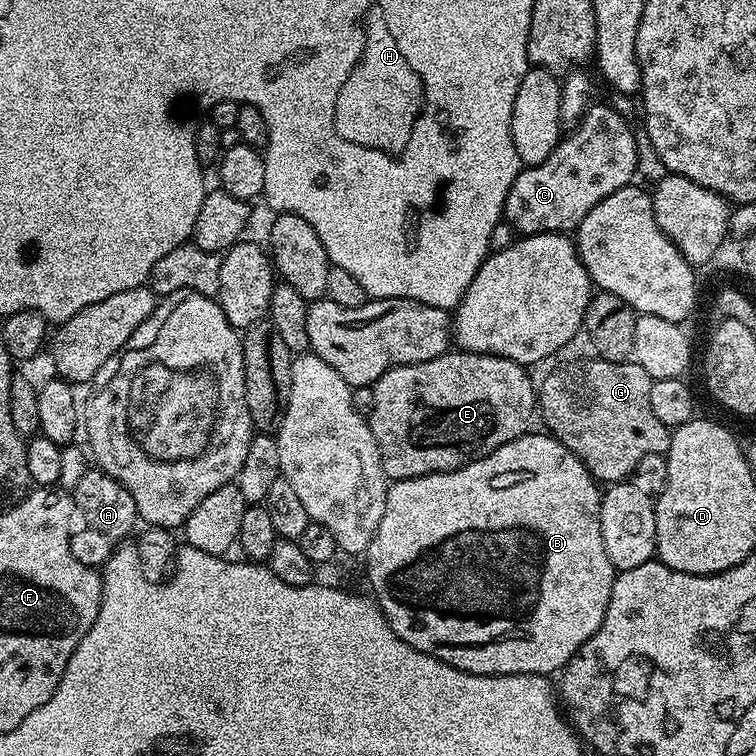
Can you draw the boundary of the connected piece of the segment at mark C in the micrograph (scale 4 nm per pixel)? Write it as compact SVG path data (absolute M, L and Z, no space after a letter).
M593 103L587 115L573 127L546 158L546 162L521 167L504 203L503 219L520 236L547 232L575 233L576 227L614 190L633 183L640 148L628 120L608 104Z

